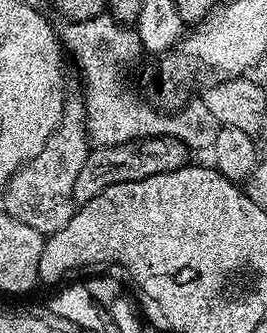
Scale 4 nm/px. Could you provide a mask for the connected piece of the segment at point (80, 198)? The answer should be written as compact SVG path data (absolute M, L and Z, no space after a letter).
M169 135L135 139L122 145L110 145L89 150L86 162L82 165L77 179L74 180L74 201L77 205L98 197L110 185L126 181L142 181L142 177L154 177L154 173L170 173L174 169L189 166L190 149L182 141Z

